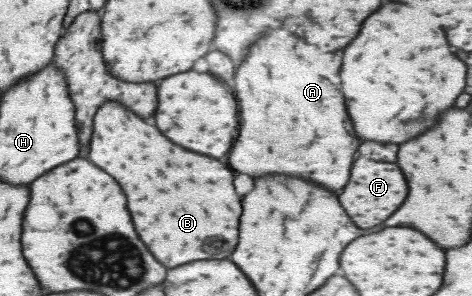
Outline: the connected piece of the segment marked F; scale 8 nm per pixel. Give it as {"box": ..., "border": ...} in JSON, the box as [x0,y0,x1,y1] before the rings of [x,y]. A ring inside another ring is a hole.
{"box":[339,141,407,229],"border":[[[363,141],[357,147],[357,151],[353,153],[355,161],[351,165],[351,171],[349,171],[349,181],[341,189],[339,203],[345,209],[345,213],[349,215],[349,219],[359,229],[369,229],[369,227],[375,227],[381,221],[385,221],[403,203],[403,199],[407,195],[405,179],[403,179],[399,167],[393,163],[395,153],[397,153],[397,145],[371,143],[371,141]],[[371,221],[375,221],[375,223],[371,223]]]}

